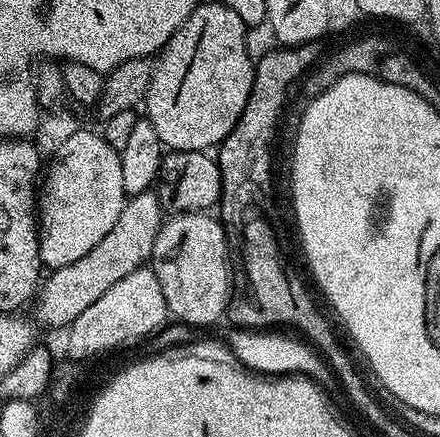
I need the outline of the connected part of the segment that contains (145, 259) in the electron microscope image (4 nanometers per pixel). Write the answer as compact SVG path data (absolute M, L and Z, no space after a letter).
M150 189L126 198L114 228L86 256L69 265L52 269L44 276L35 295L36 322L42 328L68 328L69 324L75 321L75 317L79 317L83 309L95 305L95 301L99 301L99 297L103 297L103 293L107 293L107 289L111 289L115 281L123 281L127 273L135 273L150 262L155 237L162 222L163 208L156 190Z

